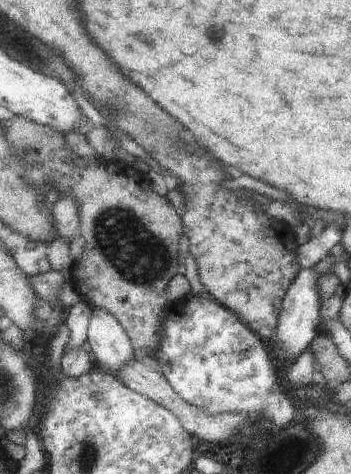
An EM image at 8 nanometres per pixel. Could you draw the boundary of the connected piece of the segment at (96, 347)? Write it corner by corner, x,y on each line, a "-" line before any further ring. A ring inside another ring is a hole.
95,308
88,342
88,348
96,355
97,366
114,374
121,372
127,362
138,359
129,332
107,309

